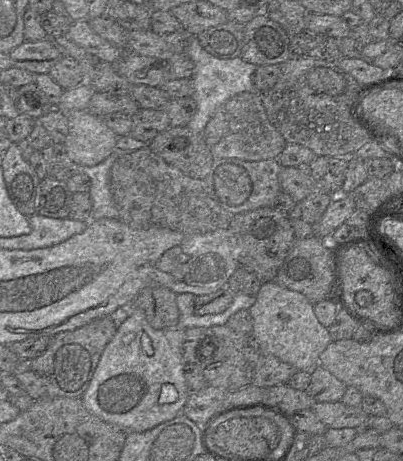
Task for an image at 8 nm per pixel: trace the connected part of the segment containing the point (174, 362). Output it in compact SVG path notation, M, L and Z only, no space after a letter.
M130 307L130 315L122 322L112 340L106 345L87 390L81 399L85 408L125 432L144 432L182 414L191 394L185 376L183 357L184 330L154 329L147 321L142 309Z

